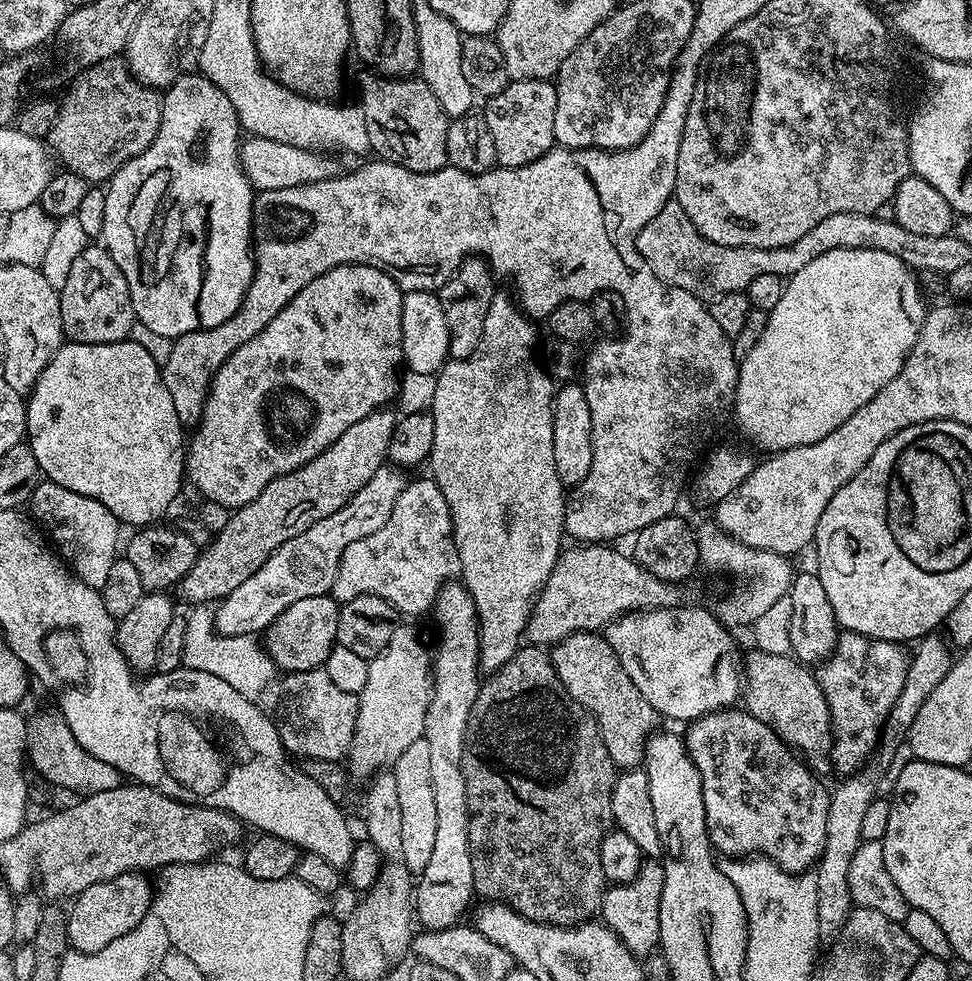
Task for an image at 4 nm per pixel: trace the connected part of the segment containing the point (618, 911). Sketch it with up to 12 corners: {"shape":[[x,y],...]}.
{"shape":[[664,865],[611,885],[599,919],[637,958],[660,948]]}

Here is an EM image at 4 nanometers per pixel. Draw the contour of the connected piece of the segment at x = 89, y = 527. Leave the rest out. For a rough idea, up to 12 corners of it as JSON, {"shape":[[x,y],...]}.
{"shape":[[41,479],[26,508],[86,586],[104,588],[122,525]]}

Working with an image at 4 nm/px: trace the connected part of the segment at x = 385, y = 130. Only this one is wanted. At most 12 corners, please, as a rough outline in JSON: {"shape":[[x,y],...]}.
{"shape":[[421,78],[364,84],[370,149],[415,172],[448,164],[450,117]]}

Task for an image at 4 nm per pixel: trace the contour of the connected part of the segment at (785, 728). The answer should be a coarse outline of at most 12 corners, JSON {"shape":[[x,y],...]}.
{"shape":[[746,656],[742,704],[817,776],[832,719],[817,673],[795,656]]}

